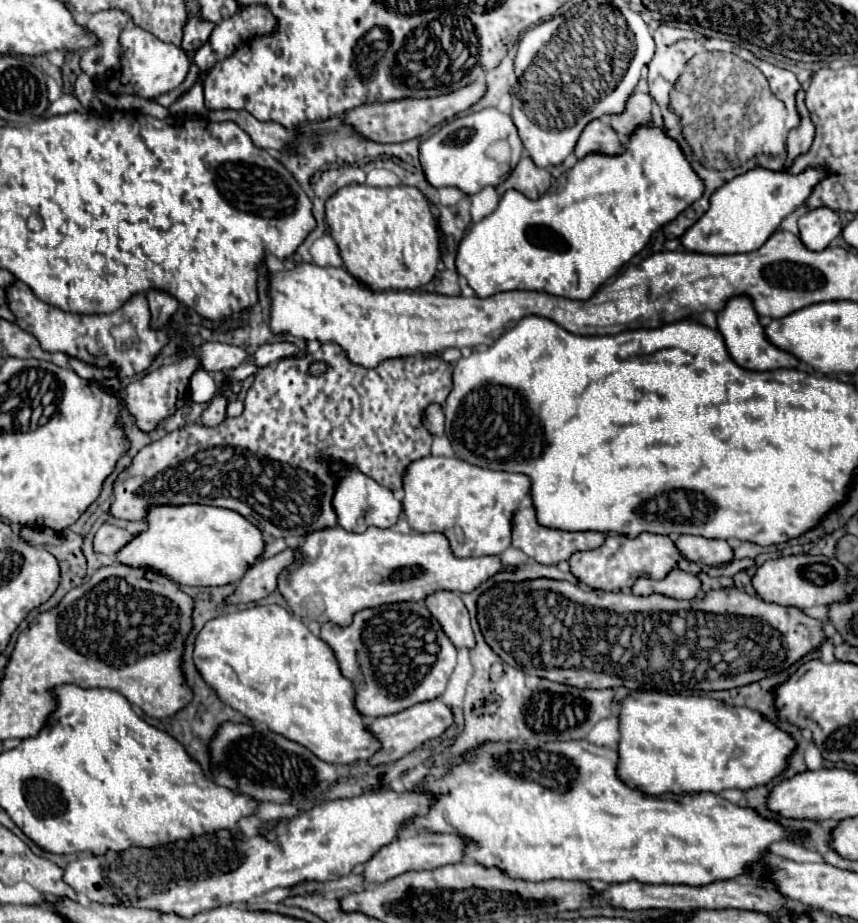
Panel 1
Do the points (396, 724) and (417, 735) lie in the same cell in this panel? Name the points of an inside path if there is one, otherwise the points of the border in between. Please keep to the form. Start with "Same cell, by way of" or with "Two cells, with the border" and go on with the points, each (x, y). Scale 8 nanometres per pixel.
Same cell, by way of (408, 731)

